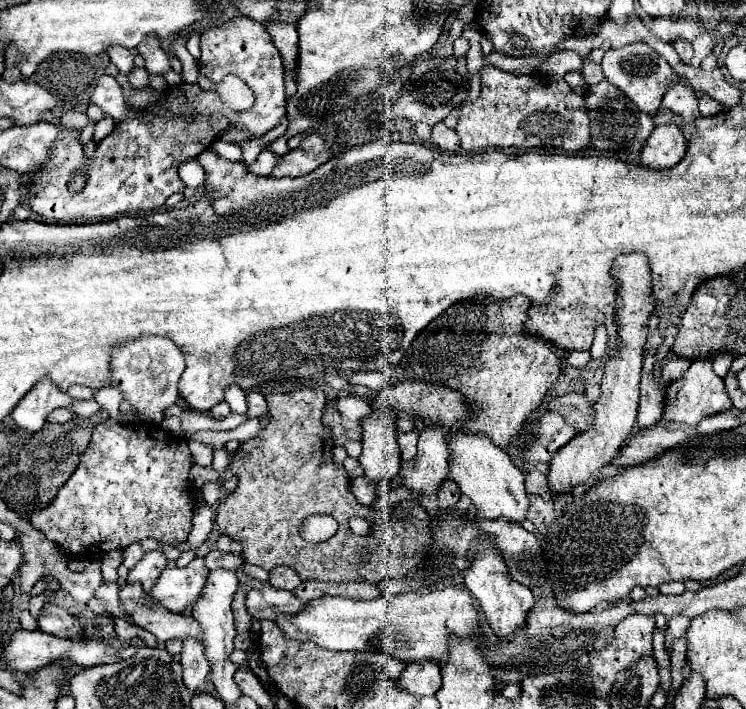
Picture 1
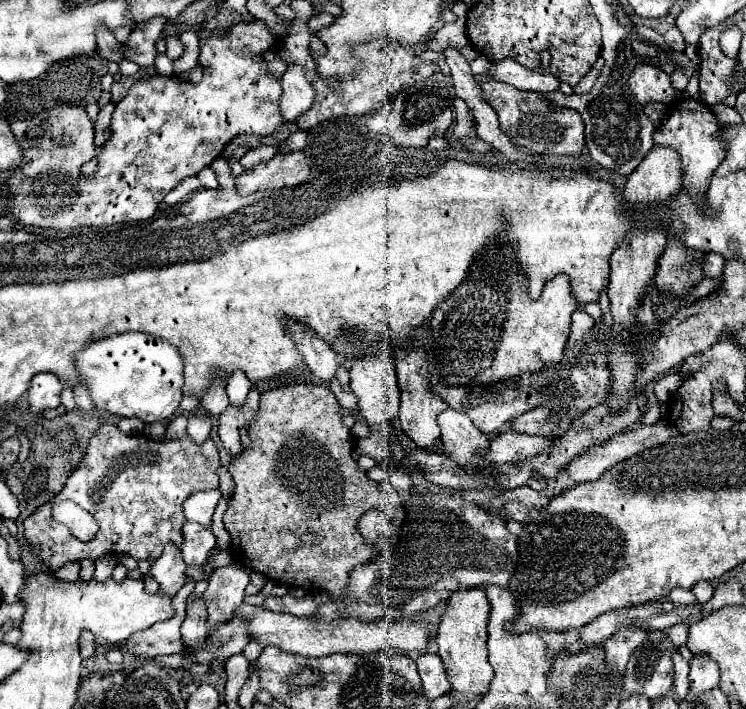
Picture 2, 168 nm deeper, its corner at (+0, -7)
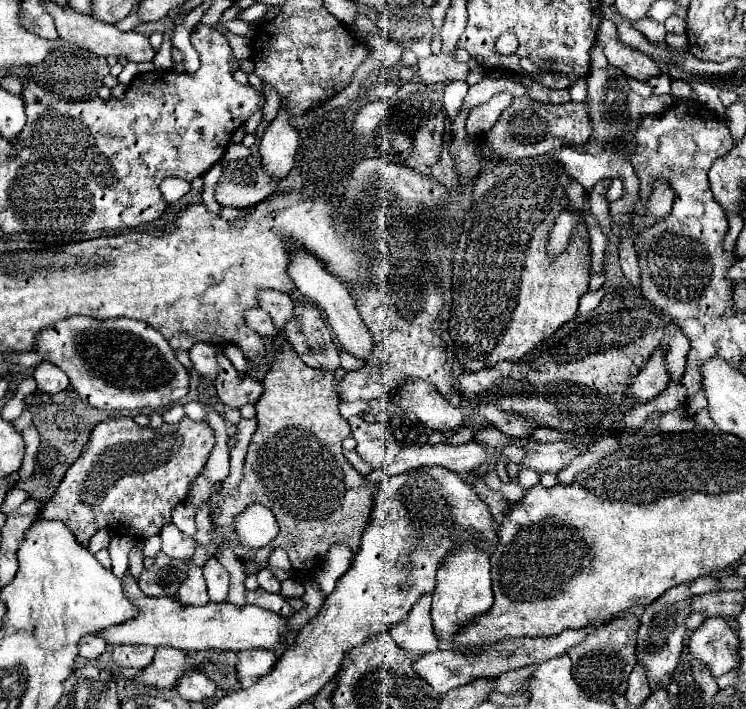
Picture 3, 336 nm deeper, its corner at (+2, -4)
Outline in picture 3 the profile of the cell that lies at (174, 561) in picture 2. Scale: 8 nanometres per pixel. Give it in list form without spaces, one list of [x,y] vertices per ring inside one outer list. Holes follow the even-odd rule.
[[[166,524],[166,528],[162,528],[160,532],[160,538],[162,538],[162,552],[170,558],[190,558],[196,550],[194,538],[182,534],[174,524]]]

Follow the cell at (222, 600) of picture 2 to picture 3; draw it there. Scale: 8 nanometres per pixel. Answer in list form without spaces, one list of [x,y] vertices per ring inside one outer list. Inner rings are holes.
[[[216,558],[208,560],[202,570],[204,570],[204,578],[206,578],[210,600],[214,600],[214,602],[228,602],[230,572],[220,562],[216,562]]]

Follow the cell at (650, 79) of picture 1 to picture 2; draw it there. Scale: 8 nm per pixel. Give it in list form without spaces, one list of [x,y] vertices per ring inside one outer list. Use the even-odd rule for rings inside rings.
[[[646,63],[634,67],[630,75],[630,89],[634,91],[640,103],[648,103],[648,101],[668,103],[676,95],[682,95],[670,87],[670,77],[664,71],[660,71],[660,67],[652,67]]]

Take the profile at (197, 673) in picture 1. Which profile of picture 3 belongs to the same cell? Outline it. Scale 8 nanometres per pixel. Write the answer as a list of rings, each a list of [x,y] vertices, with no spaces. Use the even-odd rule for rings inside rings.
[[[192,568],[188,578],[182,582],[176,598],[180,604],[206,604],[208,602],[208,592],[206,592],[206,582],[202,576],[202,568]]]

